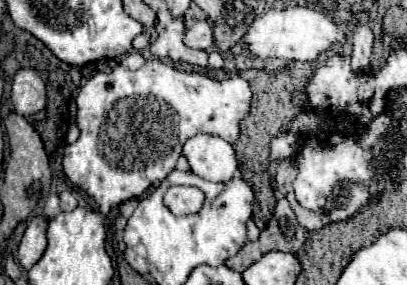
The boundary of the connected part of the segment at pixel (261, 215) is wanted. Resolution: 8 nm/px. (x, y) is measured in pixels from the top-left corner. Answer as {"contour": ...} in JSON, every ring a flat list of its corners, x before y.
{"contour":[[289,62,287,70,277,72,277,74,269,74,267,70,243,70,239,72,241,78,245,78,251,86,253,98,251,98,251,108,249,114,241,120,241,134,239,140,233,144,233,148,237,150,237,160,241,166,241,174,243,180,255,190,255,210,253,210,253,220,259,228,263,228,273,212,275,206,275,196,273,196,273,188,269,182,269,174,267,174,267,166,269,166,269,142,281,132,281,128,285,128,293,116,297,116,305,104,305,96,299,92,301,86,305,84,305,80,311,76,313,68,317,68,317,62]]}

